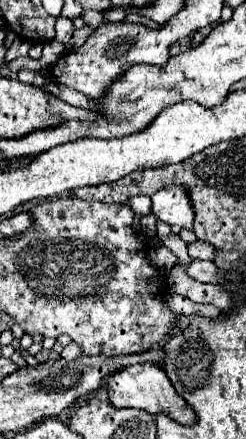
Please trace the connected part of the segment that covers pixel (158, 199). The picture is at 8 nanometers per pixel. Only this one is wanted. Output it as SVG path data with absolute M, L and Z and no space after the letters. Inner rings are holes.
M178 185L166 187L152 195L152 213L164 223L184 229L192 229L194 223L192 205L188 205L188 193L184 193L184 189L180 189Z

